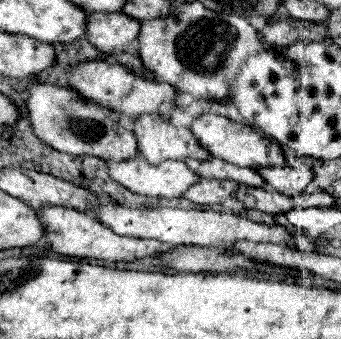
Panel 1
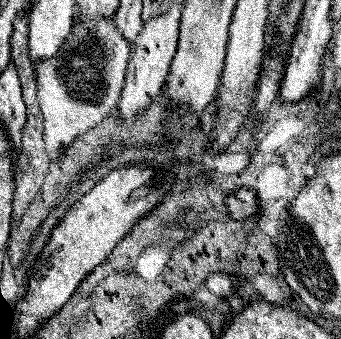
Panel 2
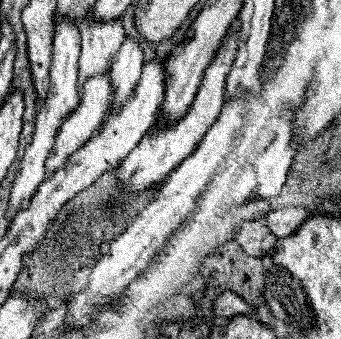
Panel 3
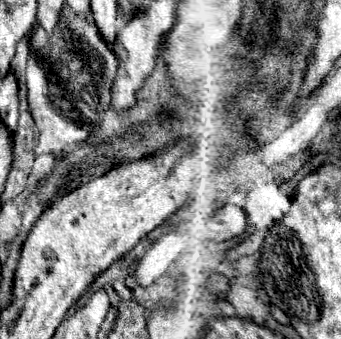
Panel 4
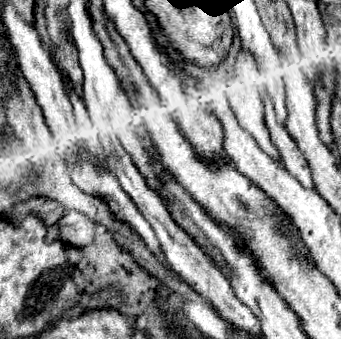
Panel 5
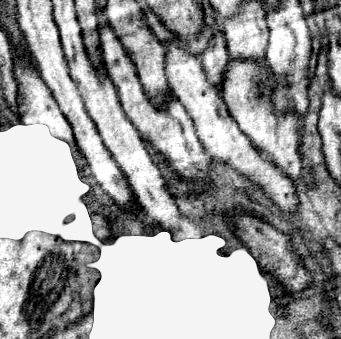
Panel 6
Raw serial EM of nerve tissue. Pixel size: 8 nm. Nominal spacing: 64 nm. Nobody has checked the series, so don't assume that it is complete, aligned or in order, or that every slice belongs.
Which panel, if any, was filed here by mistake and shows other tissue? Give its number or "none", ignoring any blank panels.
1

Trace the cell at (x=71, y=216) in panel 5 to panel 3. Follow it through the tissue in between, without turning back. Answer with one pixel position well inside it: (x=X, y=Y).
(x=253, y=237)

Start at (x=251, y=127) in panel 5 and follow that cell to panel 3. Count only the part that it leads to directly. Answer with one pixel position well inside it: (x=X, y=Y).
(x=125, y=72)

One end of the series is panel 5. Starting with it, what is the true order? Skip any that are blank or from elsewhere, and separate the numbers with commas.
5, 3, 6, 2, 4

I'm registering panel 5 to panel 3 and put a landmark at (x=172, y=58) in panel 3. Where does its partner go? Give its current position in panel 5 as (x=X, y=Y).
(x=178, y=70)

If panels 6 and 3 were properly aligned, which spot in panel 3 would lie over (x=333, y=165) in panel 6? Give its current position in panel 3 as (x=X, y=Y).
(x=13, y=150)

